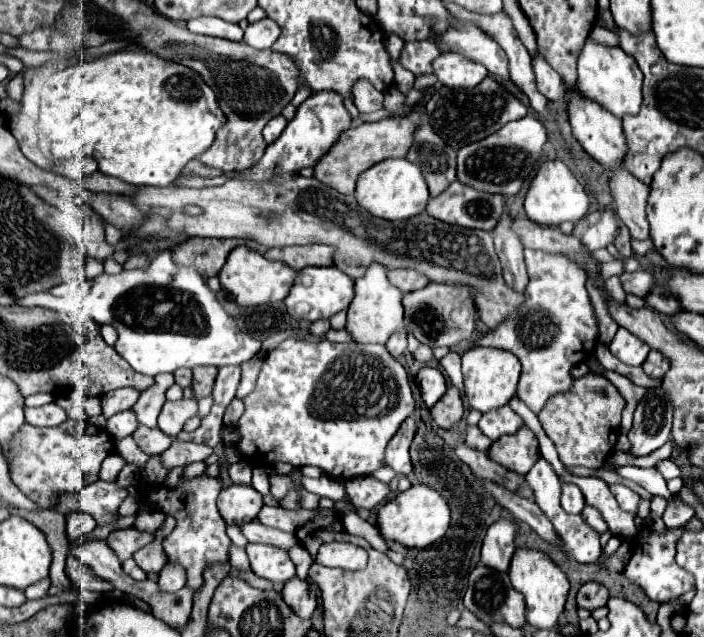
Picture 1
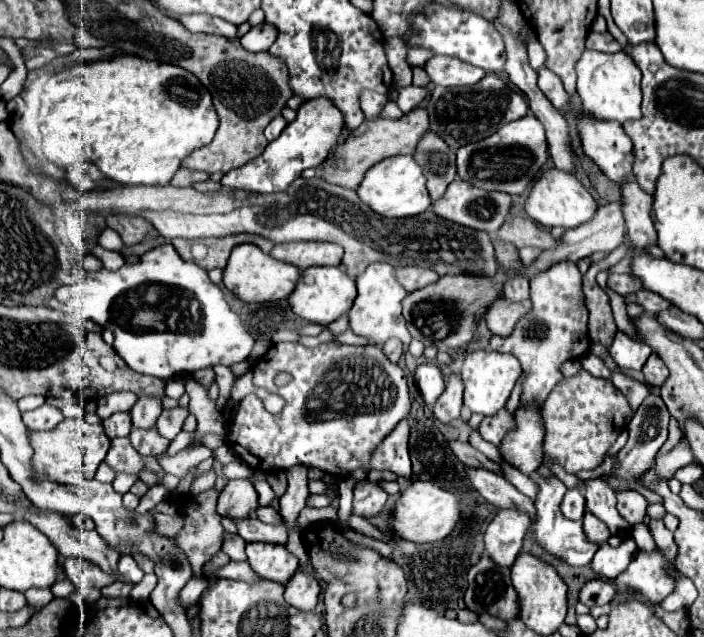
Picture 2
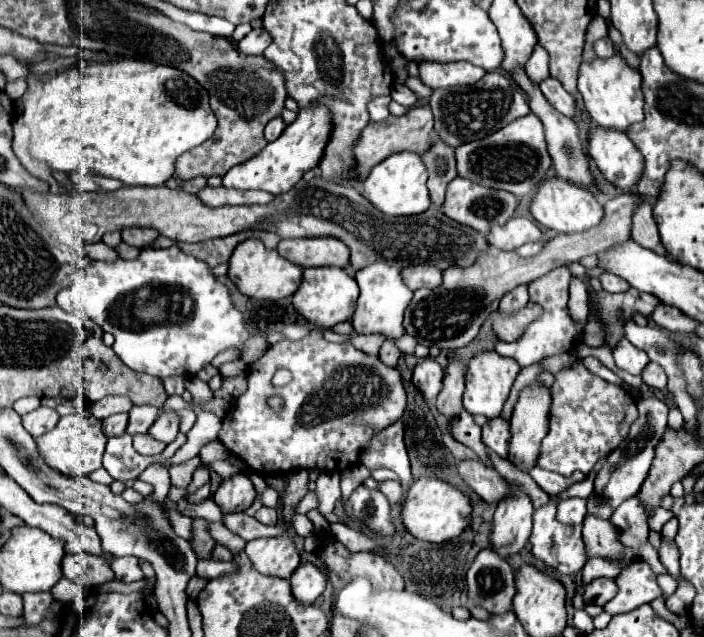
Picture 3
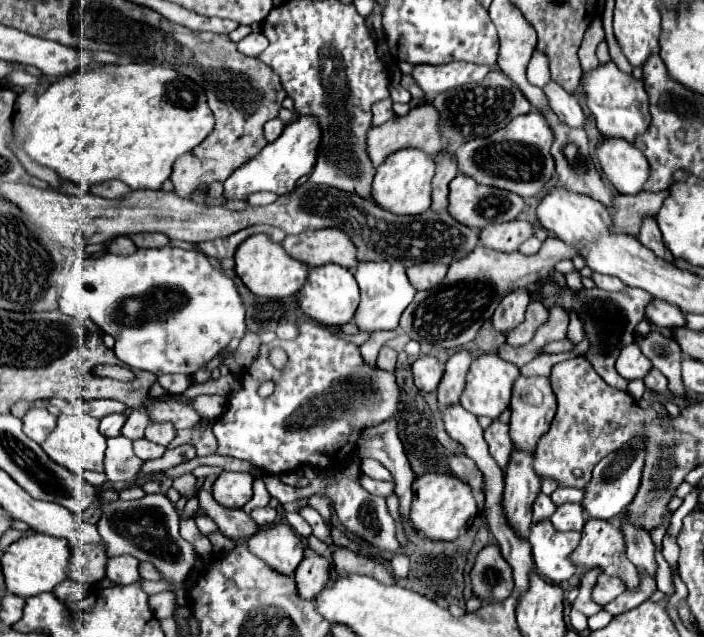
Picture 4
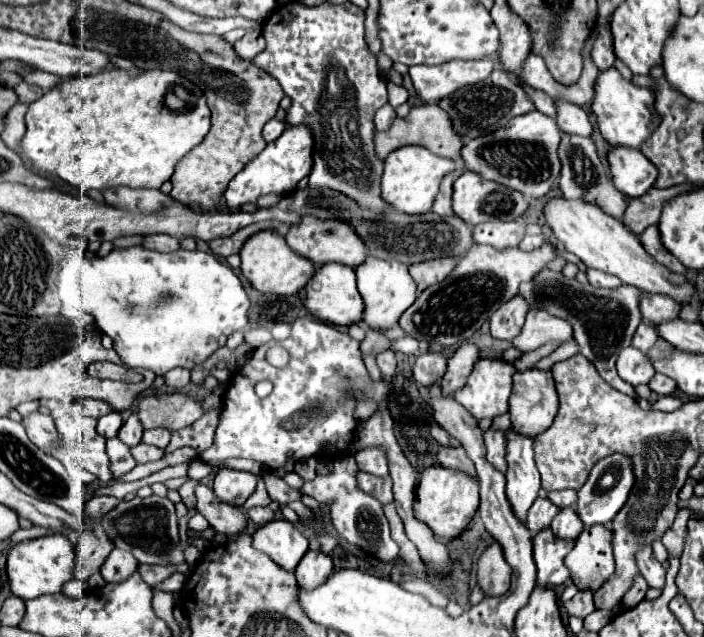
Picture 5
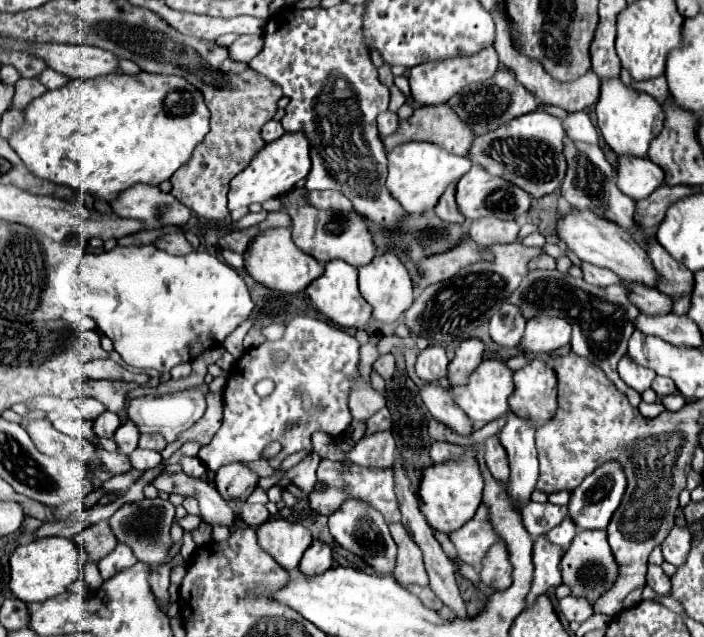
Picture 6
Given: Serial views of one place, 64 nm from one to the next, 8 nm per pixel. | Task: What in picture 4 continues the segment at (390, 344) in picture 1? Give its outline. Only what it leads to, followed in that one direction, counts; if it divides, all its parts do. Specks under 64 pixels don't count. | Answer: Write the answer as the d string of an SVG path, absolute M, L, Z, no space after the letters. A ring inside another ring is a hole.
M382 346L380 354L378 354L378 360L376 360L376 364L378 364L382 370L394 372L396 358L398 358L398 352L396 352L396 350L392 350L392 348L388 348L388 346Z

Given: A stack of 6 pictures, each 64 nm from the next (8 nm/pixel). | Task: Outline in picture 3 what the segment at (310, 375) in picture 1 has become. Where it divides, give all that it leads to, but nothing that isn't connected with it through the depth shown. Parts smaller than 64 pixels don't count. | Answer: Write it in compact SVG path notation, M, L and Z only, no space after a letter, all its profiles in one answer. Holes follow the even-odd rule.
M322 330L314 332L302 340L282 340L272 344L260 360L256 360L248 370L248 390L236 400L234 408L226 414L218 440L248 468L260 474L278 474L292 468L316 468L322 472L344 472L360 460L364 448L368 448L374 434L382 432L406 410L406 390L396 368L388 368L378 356L356 350L352 344L334 344L322 338ZM278 368L292 372L292 382L284 388L272 386L272 376ZM280 396L284 408L274 412L268 408L266 398Z

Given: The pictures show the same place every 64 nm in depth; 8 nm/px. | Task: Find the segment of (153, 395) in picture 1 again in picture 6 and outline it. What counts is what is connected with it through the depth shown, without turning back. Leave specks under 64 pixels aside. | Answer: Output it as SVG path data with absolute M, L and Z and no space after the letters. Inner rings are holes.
M126 420L126 424L122 424L114 434L114 440L118 442L118 448L124 454L132 454L136 450L138 438L140 438L140 430L136 428L136 424L132 424L132 420Z

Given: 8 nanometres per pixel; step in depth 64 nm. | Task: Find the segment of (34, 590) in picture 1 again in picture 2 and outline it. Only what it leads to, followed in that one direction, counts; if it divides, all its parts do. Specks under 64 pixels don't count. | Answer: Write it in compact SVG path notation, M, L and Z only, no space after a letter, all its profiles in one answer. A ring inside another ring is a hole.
M32 588L26 592L26 600L30 606L34 606L36 610L40 610L44 604L48 604L52 600L52 592L48 588Z

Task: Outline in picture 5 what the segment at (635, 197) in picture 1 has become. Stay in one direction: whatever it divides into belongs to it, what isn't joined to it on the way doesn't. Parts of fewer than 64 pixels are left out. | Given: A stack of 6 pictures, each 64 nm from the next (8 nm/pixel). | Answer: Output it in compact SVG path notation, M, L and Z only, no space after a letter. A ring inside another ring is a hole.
M648 226L642 234L640 234L640 242L642 246L646 248L648 254L652 254L660 264L668 266L672 272L678 272L678 274L686 274L686 268L664 248L664 244L660 242L660 232L658 232L658 226Z

